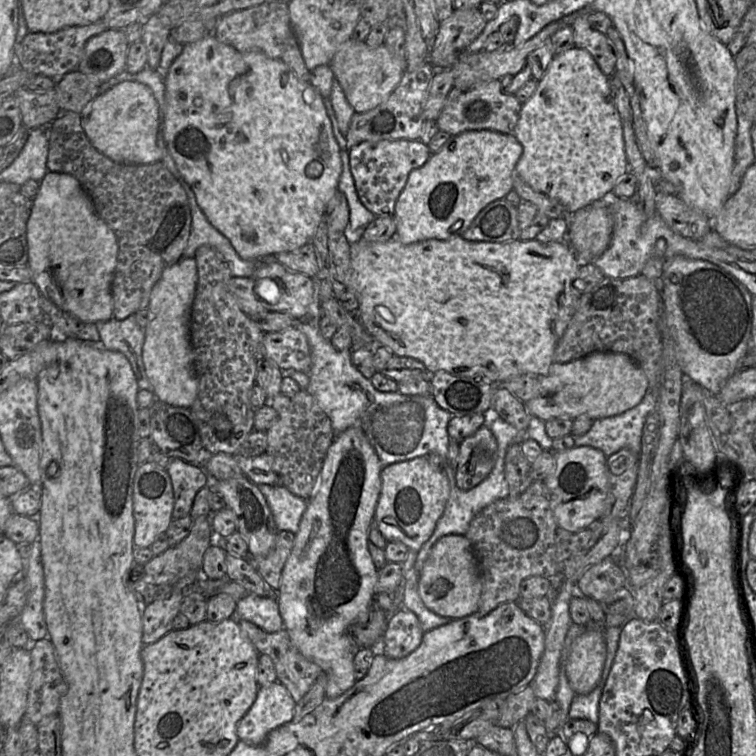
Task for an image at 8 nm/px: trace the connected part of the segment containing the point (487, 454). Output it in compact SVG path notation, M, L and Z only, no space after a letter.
M481 426L473 435L459 443L456 485L470 490L487 478L498 457L496 439L488 427Z

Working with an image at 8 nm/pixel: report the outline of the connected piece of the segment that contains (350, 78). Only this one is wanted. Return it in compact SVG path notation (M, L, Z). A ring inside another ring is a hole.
M350 38L339 47L329 65L354 111L364 113L389 98L406 70L406 59L395 57L384 44L373 48Z

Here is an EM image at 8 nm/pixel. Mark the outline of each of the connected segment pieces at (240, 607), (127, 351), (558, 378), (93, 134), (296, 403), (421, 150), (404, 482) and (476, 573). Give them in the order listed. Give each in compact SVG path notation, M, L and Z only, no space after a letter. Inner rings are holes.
M248 593L237 602L236 618L249 621L268 633L284 628L276 597L261 597Z
M135 314L124 320L112 318L96 324L102 346L105 349L123 353L129 360L139 389L153 393L142 360L142 347L145 339L144 330L138 325Z
M595 351L567 363L553 362L547 374L538 377L538 394L524 404L531 416L545 422L559 417L574 420L586 415L596 420L620 415L637 406L649 389L642 368L624 353Z
M125 80L98 94L81 112L81 124L90 143L100 153L120 164L152 164L162 159L157 145L159 106L151 88Z
M300 390L294 395L279 393L271 398L267 397L265 404L273 407L278 414L276 422L266 430L267 448L265 453L272 458L272 469L278 474L282 486L292 494L309 500L317 488L324 460L334 440L331 420L315 398L306 390Z
M381 140L361 142L349 151L351 173L361 203L374 215L392 215L396 200L410 172L423 166L431 153L421 140Z
M427 456L396 462L381 470L381 493L374 519L388 541L400 541L418 552L433 534L449 498L449 481L443 470L434 468Z
M457 534L438 539L419 575L418 592L424 605L439 616L456 620L477 613L481 591L480 568L470 541Z

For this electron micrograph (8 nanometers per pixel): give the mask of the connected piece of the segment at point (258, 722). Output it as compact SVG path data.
M280 682L261 686L252 706L237 725L239 739L262 745L270 732L292 721L296 704Z

